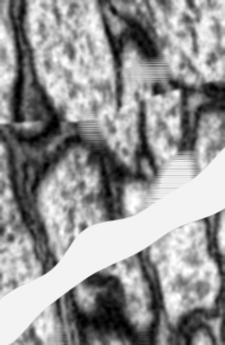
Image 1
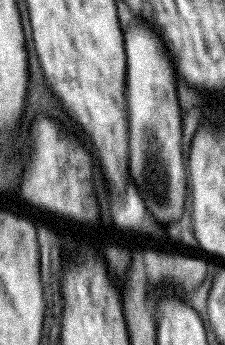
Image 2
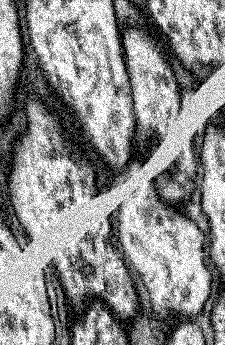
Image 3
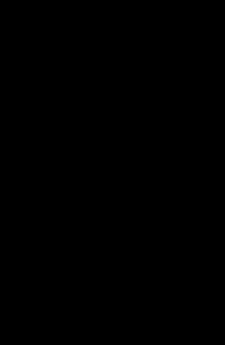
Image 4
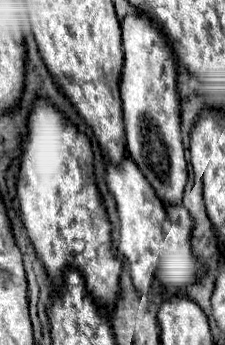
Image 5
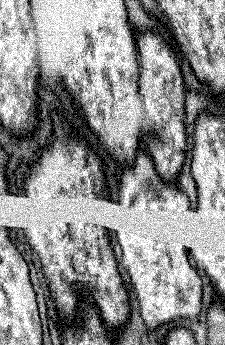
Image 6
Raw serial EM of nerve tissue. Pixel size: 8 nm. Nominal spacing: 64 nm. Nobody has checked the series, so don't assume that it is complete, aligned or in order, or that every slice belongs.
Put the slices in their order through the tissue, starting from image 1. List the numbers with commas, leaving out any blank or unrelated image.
1, 6, 3, 2, 5

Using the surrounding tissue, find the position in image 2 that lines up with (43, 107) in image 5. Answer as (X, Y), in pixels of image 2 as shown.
(43, 117)

